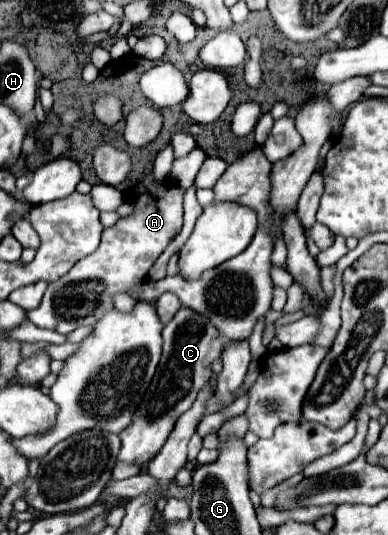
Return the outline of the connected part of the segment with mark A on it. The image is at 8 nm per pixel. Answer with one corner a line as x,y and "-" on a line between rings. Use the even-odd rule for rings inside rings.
151,175
143,177
135,185
137,193
147,193
133,197
135,211
133,215
119,219
113,227
103,231
101,245
95,253
87,255
61,279
49,283
43,301
37,309
27,311
27,319
43,329
53,329
57,333
71,333
83,325
95,325
105,311
113,307
111,297
115,293
125,293
133,285
139,285
147,279
147,271
155,259
171,243
173,235
181,229
183,219
183,193
177,185
167,183
157,185

